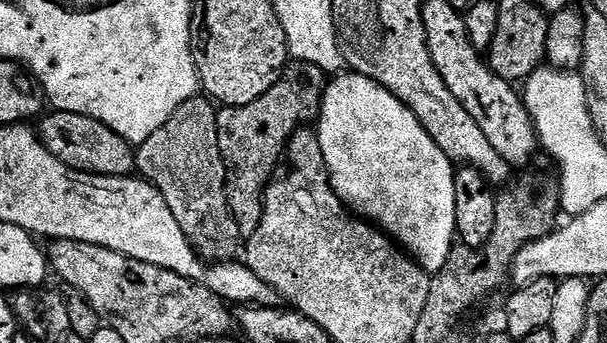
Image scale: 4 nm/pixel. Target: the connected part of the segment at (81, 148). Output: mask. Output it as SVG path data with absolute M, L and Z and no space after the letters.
M73 111L49 113L38 122L37 132L53 159L61 159L61 163L73 171L92 173L98 177L129 177L136 172L135 149L115 131L109 131L105 123L77 115Z

